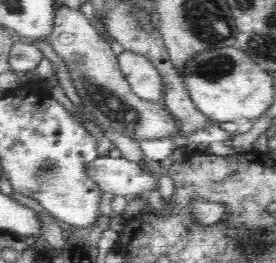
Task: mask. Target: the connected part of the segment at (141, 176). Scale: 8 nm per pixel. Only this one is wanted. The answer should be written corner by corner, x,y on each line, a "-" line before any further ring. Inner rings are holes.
110,156
99,157
97,160
86,164
86,175
92,178
92,181
103,190
113,195
131,195
142,196
150,193
156,193
158,189
158,172
144,171
138,162
127,160
124,157
110,158

